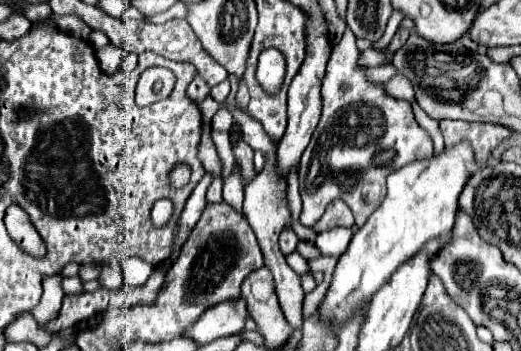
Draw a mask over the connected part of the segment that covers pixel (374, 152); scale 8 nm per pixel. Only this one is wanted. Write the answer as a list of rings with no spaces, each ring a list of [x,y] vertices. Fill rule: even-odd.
[[[346,29],[342,41],[332,49],[326,77],[322,81],[320,123],[300,159],[300,223],[304,227],[314,227],[314,223],[318,223],[324,215],[326,205],[338,197],[348,201],[356,225],[362,227],[364,219],[372,215],[384,197],[382,189],[386,187],[388,173],[404,167],[406,163],[434,155],[432,137],[416,123],[410,103],[394,99],[382,89],[382,85],[366,81],[364,69],[358,69],[358,55],[360,51],[356,47],[356,37]],[[350,109],[354,115],[348,115]]]

